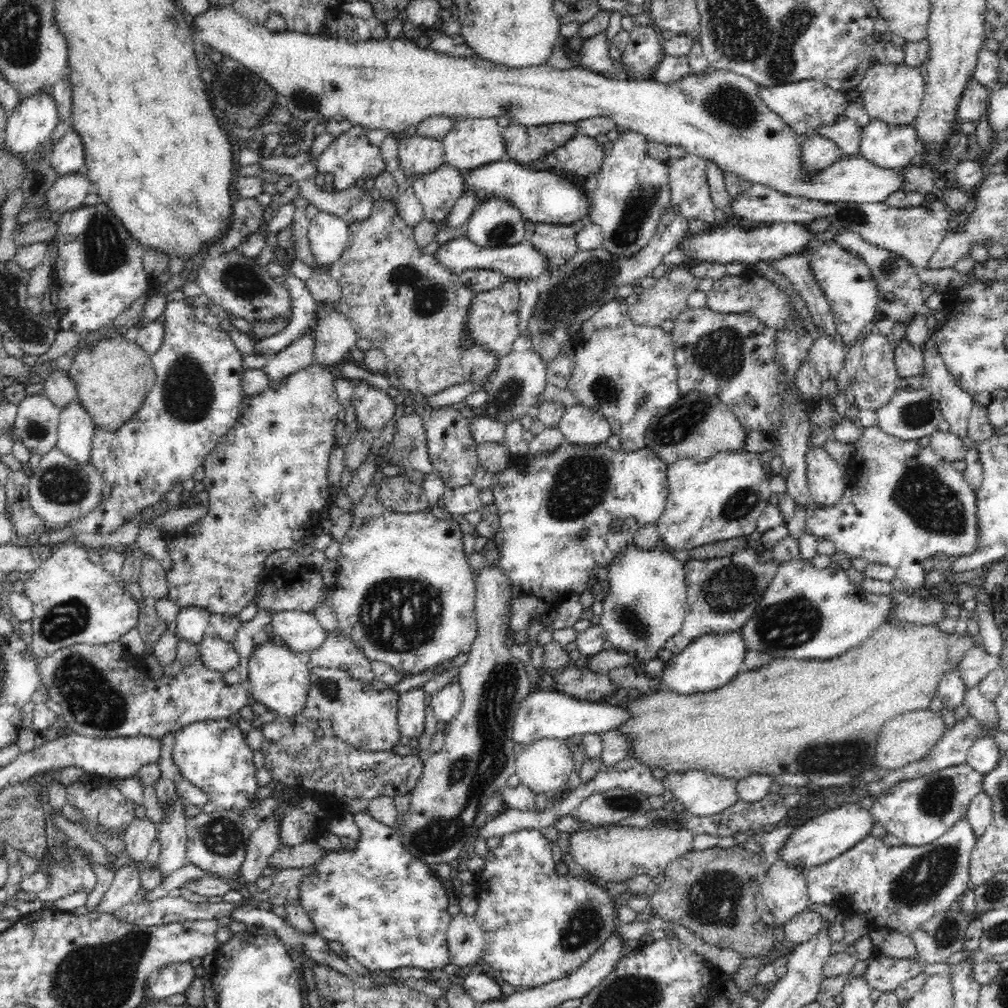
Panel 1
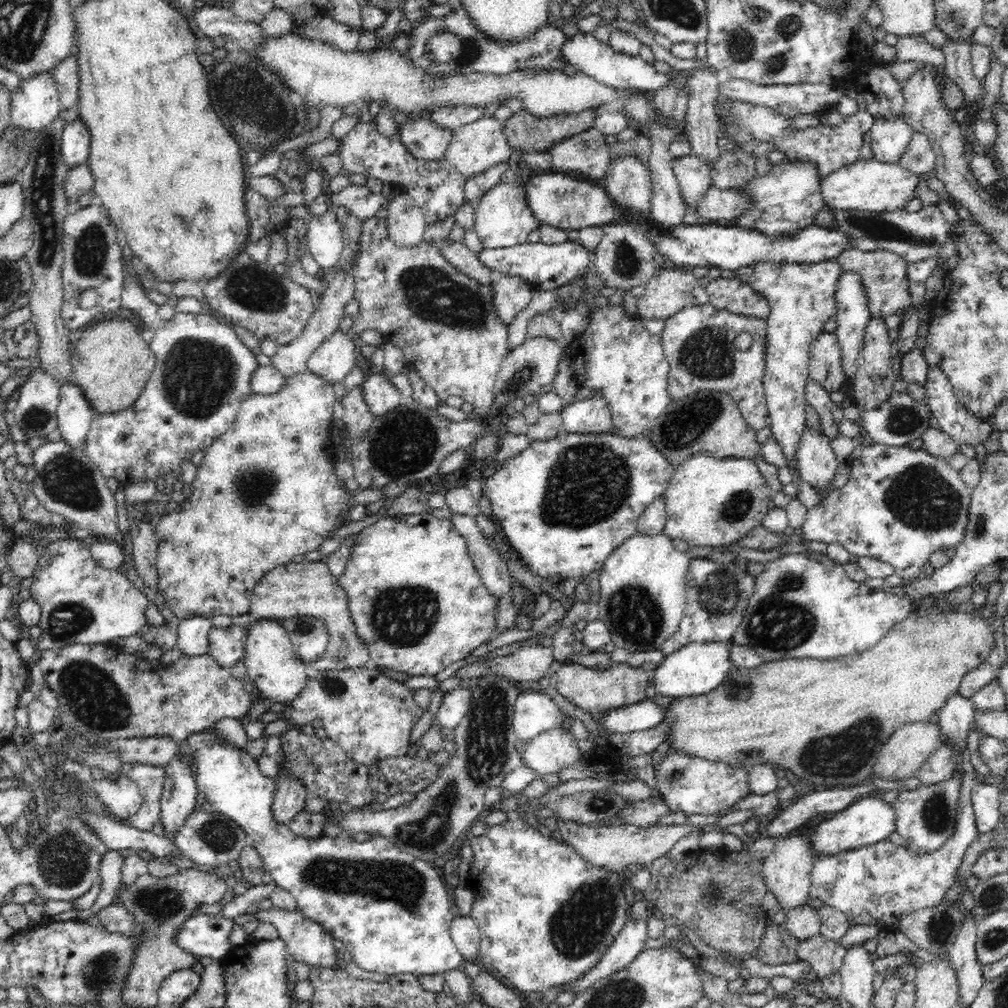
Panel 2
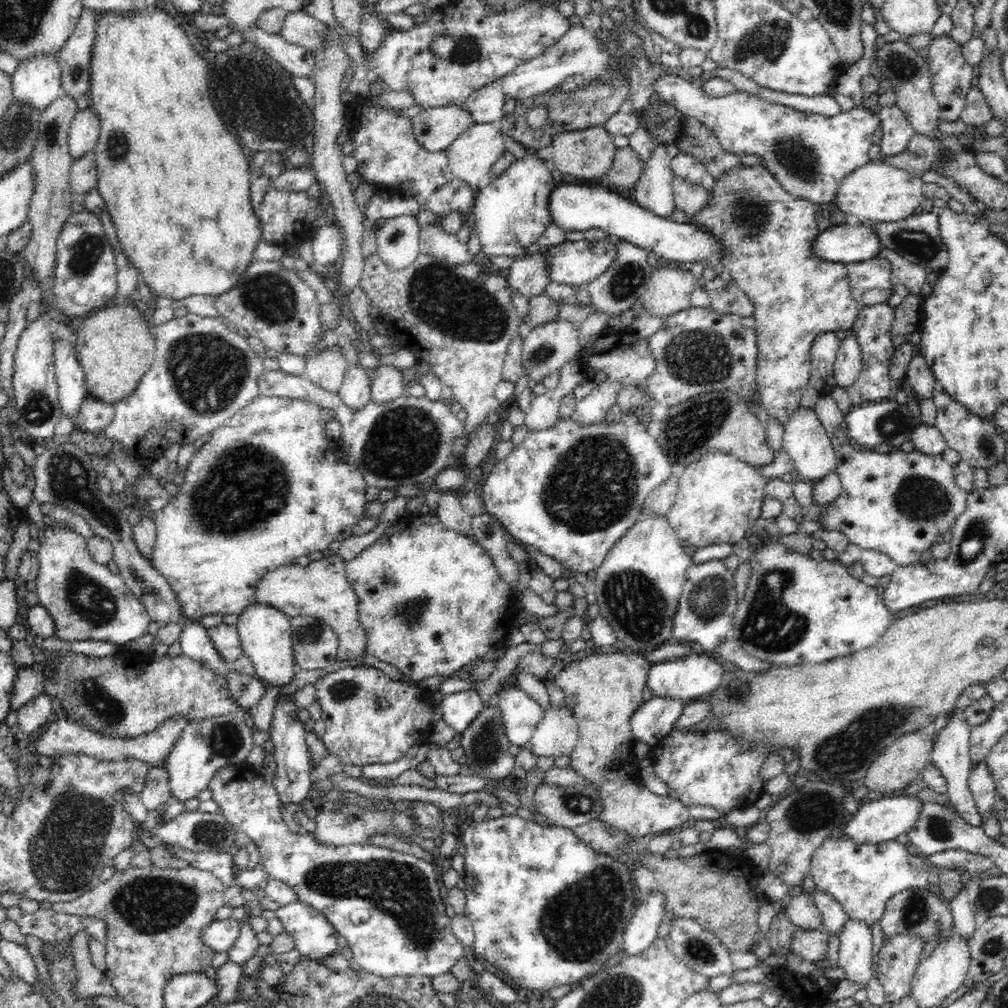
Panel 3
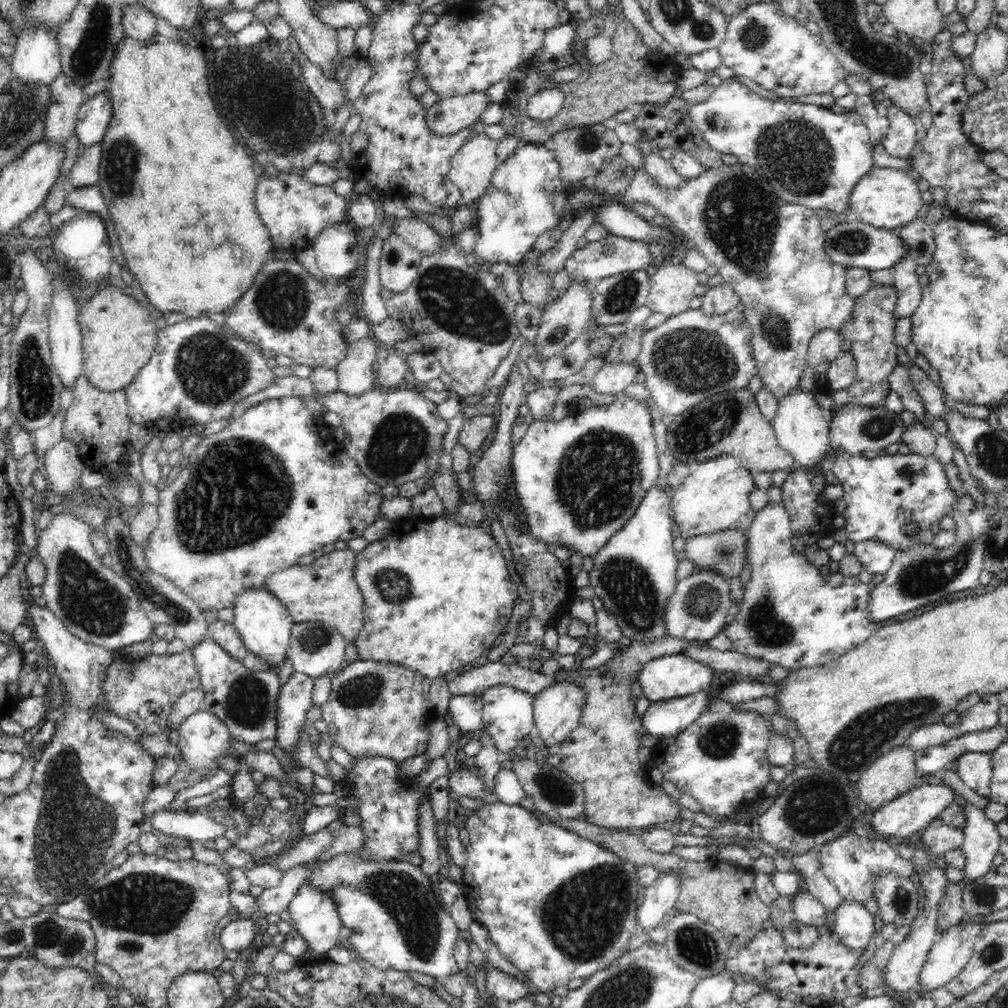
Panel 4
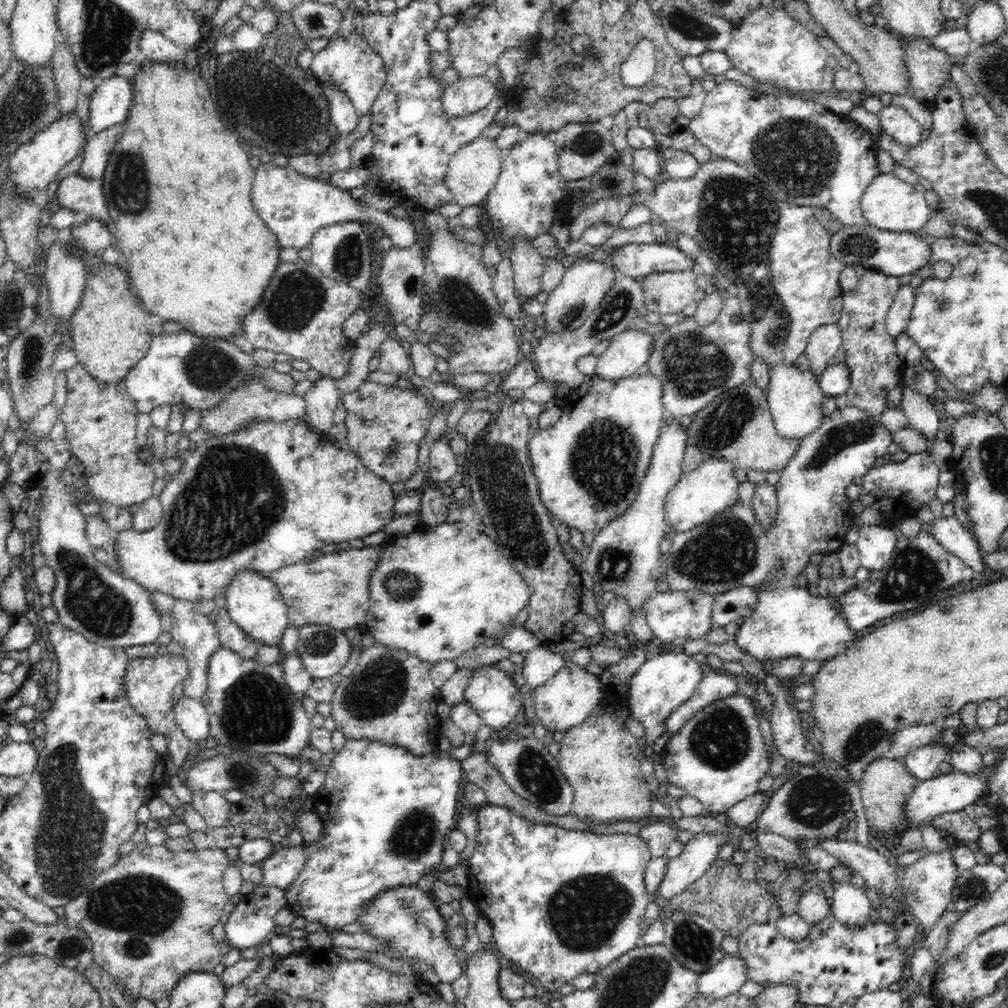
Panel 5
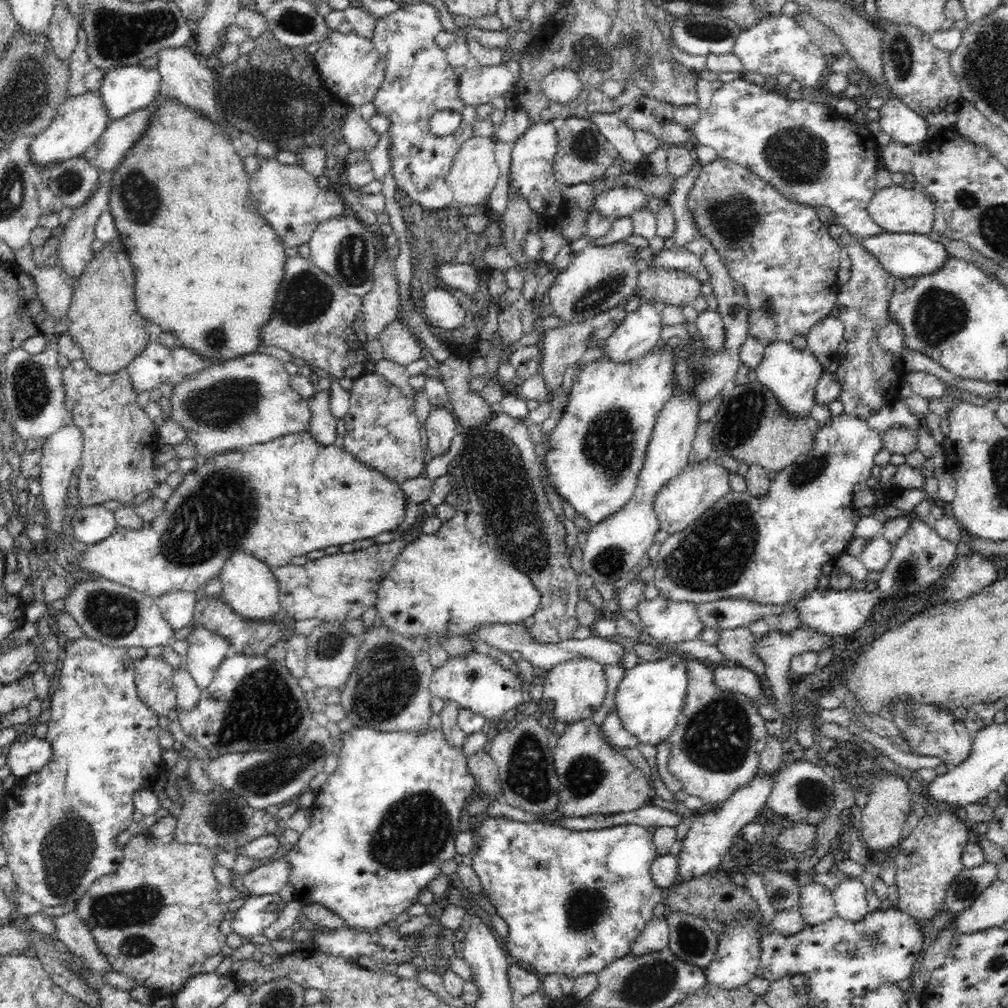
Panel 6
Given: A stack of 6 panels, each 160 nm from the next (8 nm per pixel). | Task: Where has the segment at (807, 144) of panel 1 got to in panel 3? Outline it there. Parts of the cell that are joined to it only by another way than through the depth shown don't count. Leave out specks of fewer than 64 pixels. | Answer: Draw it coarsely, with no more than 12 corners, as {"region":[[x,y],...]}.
{"region":[[766,167],[707,181],[688,222],[754,304],[757,390],[783,426],[811,346],[862,308],[813,251],[819,205]]}

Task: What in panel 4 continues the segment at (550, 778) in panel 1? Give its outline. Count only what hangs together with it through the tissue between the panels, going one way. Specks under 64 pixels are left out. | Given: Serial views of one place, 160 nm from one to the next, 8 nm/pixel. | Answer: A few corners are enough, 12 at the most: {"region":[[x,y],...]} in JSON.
{"region":[[558,682],[534,695],[535,728],[546,746],[580,724],[585,694]]}

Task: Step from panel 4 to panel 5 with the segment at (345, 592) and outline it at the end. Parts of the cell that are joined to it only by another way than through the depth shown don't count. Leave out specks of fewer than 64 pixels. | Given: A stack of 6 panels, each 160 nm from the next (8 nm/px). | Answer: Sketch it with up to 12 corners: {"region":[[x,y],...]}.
{"region":[[381,546],[275,571],[289,624],[361,628]]}

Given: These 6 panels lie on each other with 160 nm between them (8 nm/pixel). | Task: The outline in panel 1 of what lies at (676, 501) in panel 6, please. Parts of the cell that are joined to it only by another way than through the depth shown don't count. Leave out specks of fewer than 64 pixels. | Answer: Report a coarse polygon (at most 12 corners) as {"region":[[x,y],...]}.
{"region":[[758,453],[669,464],[670,550],[753,533],[775,500]]}

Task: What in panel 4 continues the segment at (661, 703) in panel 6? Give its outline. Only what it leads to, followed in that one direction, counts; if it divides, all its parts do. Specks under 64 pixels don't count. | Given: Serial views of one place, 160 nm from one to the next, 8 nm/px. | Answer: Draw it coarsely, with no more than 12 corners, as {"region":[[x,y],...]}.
{"region":[[686,655],[638,672],[650,703],[708,690],[713,669]]}

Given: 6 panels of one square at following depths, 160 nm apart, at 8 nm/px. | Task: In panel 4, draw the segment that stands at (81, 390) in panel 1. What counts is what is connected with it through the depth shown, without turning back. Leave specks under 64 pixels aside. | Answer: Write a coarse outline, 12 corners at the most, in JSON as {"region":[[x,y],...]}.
{"region":[[106,282],[82,306],[83,374],[125,389],[159,330],[138,300]]}

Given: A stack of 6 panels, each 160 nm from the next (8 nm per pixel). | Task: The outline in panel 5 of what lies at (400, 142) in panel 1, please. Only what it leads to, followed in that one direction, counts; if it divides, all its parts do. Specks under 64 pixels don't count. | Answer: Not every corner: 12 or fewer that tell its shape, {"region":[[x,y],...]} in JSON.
{"region":[[485,76],[458,78],[444,89],[452,118],[476,114],[496,96]]}

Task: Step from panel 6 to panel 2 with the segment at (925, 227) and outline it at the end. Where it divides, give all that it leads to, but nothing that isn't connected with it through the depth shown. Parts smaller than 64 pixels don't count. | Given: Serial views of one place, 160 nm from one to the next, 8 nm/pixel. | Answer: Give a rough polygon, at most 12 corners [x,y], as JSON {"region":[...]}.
{"region":[[858,159],[821,178],[835,210],[892,212],[920,179],[900,163]]}

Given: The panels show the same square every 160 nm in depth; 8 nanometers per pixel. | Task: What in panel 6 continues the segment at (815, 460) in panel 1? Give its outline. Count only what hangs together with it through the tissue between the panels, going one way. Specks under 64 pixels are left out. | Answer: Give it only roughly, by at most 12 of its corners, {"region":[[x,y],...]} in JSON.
{"region":[[790,342],[766,346],[756,378],[789,416],[816,406],[826,371]]}

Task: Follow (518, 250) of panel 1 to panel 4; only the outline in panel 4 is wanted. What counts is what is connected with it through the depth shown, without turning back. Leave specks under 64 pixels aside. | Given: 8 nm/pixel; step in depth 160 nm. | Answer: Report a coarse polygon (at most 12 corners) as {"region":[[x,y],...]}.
{"region":[[622,236],[587,242],[567,258],[571,280],[592,283],[621,272],[651,271],[647,242]]}

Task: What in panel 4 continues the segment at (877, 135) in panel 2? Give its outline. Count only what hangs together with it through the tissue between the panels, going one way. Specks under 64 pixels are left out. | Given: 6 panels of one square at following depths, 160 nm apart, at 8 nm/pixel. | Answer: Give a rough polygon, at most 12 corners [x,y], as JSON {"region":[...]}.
{"region":[[887,108],[881,142],[893,157],[910,156],[917,123],[905,110]]}

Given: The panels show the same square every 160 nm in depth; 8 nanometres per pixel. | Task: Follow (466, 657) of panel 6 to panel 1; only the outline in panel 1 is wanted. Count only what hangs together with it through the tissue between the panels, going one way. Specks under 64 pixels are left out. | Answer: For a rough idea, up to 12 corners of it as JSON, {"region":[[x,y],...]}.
{"region":[[534,691],[518,708],[512,740],[604,734],[629,712],[607,702]]}

